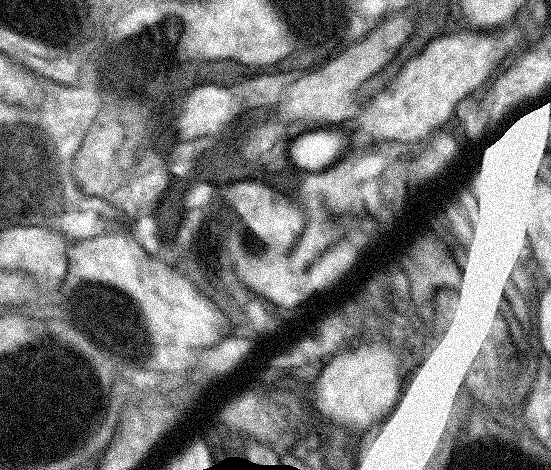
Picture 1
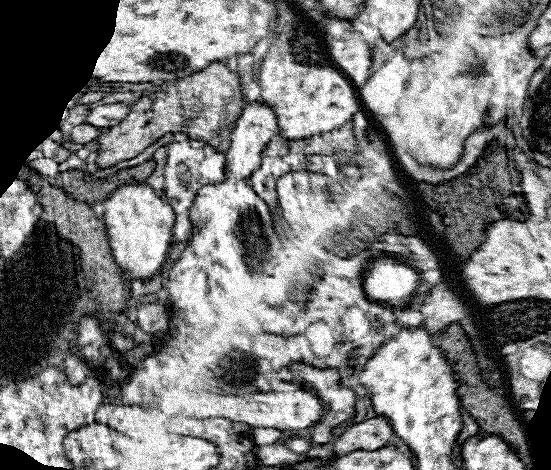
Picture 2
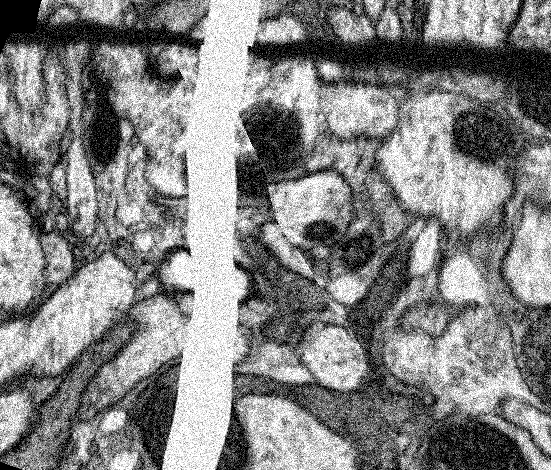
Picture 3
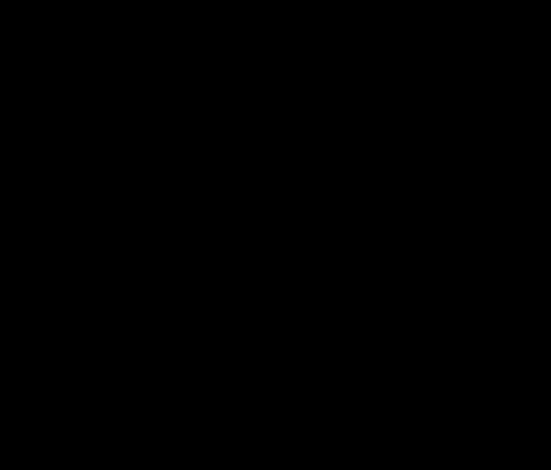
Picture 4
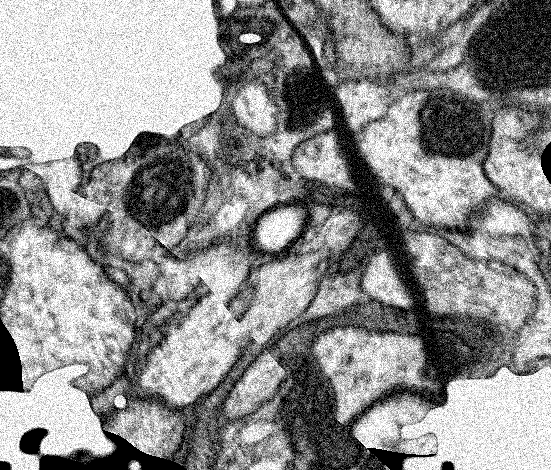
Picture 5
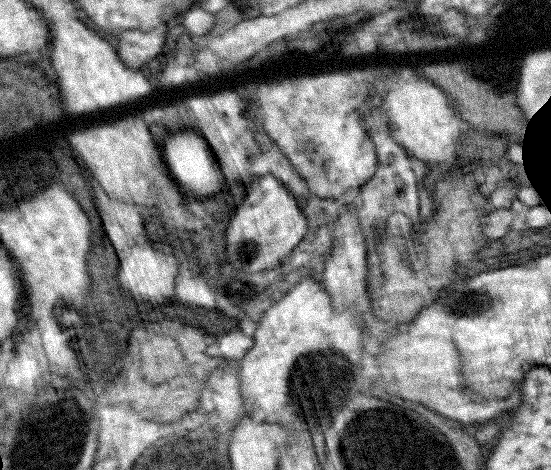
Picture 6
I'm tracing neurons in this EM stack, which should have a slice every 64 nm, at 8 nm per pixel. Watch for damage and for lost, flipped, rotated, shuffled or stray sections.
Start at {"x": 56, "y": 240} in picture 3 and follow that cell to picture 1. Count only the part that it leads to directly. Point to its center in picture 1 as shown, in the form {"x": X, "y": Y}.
{"x": 475, "y": 120}

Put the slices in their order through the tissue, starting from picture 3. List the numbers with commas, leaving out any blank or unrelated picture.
3, 2, 6, 1, 5

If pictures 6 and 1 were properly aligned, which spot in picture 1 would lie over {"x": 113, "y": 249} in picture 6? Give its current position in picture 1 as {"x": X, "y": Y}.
{"x": 242, "y": 81}

